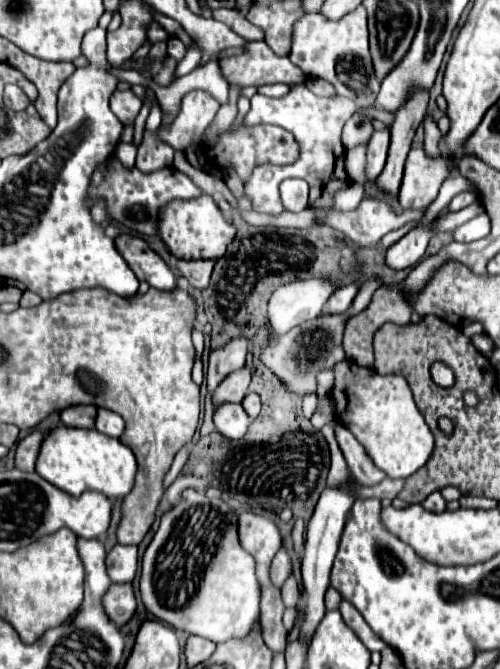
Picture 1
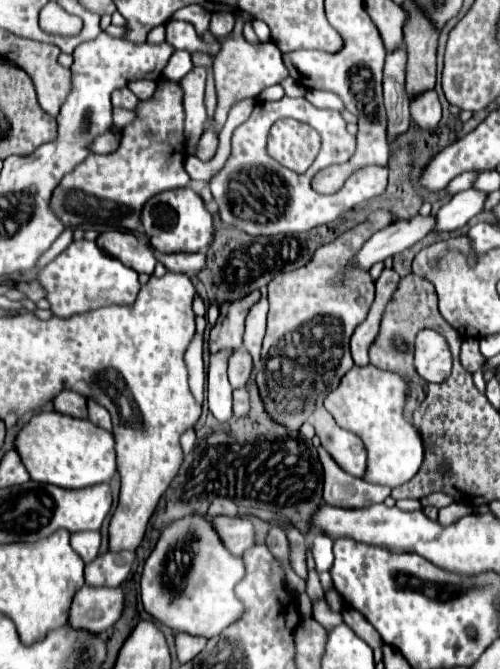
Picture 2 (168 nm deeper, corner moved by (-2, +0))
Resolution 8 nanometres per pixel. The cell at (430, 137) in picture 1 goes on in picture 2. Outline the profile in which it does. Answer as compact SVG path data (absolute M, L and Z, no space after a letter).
M430 89L430 91L424 91L424 93L416 95L416 97L412 97L412 101L410 101L410 115L412 115L412 119L420 127L426 127L426 129L436 127L440 117L442 117L440 101L438 101L436 91Z

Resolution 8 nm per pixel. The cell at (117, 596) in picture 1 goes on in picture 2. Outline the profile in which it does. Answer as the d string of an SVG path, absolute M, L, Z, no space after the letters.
M80 587L72 599L68 613L70 627L102 633L122 615L124 593L120 587Z

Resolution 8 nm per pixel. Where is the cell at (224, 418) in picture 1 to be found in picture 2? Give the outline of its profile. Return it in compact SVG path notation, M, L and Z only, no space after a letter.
M218 351L210 355L208 367L208 409L218 421L230 421L232 415L232 387L226 377L228 357L234 351Z

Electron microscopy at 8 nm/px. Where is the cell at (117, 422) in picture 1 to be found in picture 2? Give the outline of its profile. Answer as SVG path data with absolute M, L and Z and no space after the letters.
M88 399L88 419L90 419L94 425L98 425L98 427L102 427L102 429L112 431L110 413L106 411L106 407L98 405L94 399Z

